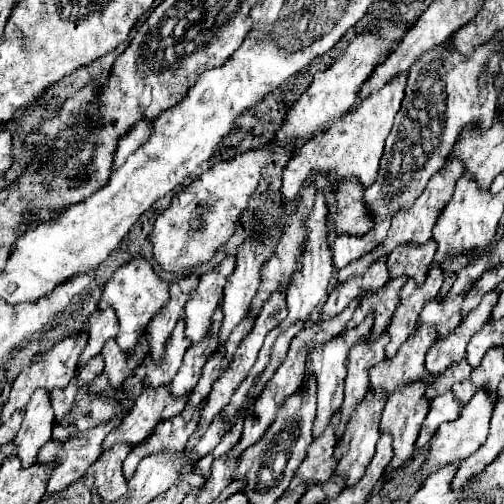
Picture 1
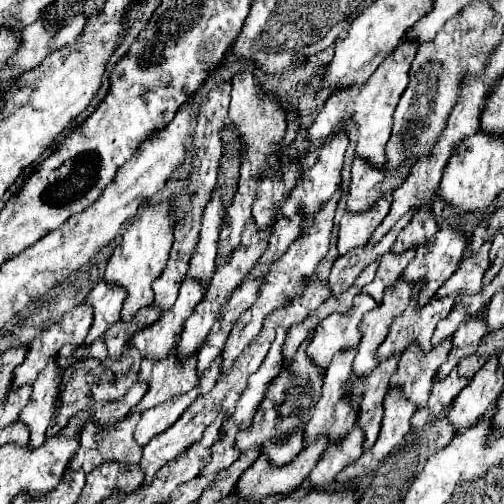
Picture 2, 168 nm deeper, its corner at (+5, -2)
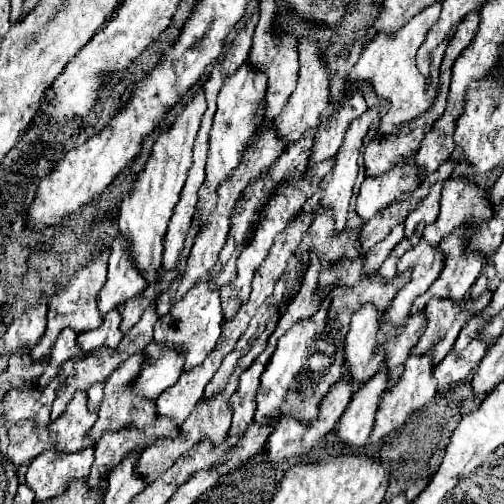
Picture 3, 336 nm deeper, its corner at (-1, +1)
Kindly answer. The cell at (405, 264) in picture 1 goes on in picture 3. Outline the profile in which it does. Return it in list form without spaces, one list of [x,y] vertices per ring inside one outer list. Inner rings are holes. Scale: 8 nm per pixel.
[[[434,183],[432,187],[430,187],[430,191],[428,191],[428,195],[420,201],[420,205],[414,209],[414,211],[410,211],[410,215],[406,217],[406,237],[410,237],[412,233],[414,233],[414,229],[416,229],[416,225],[420,223],[420,221],[424,221],[424,223],[434,223],[436,221],[436,217],[438,217],[438,203],[440,203],[440,191],[442,191],[442,183]]]

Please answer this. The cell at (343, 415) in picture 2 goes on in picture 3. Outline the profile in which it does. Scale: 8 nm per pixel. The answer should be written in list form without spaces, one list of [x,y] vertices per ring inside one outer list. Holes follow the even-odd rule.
[[[374,303],[362,305],[358,313],[352,315],[350,331],[346,335],[346,361],[344,371],[350,373],[352,381],[358,385],[368,381],[384,363],[384,349],[376,341],[378,331],[378,307]]]

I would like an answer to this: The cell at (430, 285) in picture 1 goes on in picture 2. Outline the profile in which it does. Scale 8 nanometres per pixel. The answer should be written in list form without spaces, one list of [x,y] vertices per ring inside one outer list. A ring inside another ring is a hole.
[[[442,224],[442,228],[438,230],[438,234],[434,236],[432,242],[426,242],[424,246],[420,246],[416,250],[416,258],[406,266],[406,270],[402,272],[402,278],[408,280],[408,284],[420,284],[420,282],[424,284],[420,288],[420,296],[416,298],[416,304],[420,304],[420,308],[424,304],[428,304],[428,300],[434,298],[436,290],[456,272],[456,268],[458,268],[458,264],[462,260],[464,250],[466,250],[466,242],[460,236],[460,230],[452,230],[446,224]]]

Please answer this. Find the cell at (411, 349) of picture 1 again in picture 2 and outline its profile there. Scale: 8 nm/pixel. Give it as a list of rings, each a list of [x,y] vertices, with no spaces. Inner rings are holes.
[[[420,284],[414,288],[414,296],[410,306],[404,310],[402,316],[396,318],[396,322],[390,326],[390,332],[386,336],[386,340],[380,344],[378,354],[376,354],[376,362],[380,364],[382,360],[386,360],[388,356],[394,354],[402,354],[408,350],[410,344],[418,344],[422,352],[430,352],[430,338],[436,330],[436,324],[440,320],[444,320],[452,306],[454,306],[454,296],[450,298],[442,298],[442,300],[430,300],[424,308],[416,308],[416,294],[420,290]]]

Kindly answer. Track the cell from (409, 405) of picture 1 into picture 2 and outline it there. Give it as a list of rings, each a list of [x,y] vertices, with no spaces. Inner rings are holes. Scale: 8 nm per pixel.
[[[444,340],[440,346],[424,354],[420,348],[416,348],[416,344],[412,344],[400,356],[398,370],[392,374],[388,390],[402,390],[410,402],[414,402],[418,408],[424,408],[432,390],[432,378],[438,366],[446,362],[450,348],[450,340]]]

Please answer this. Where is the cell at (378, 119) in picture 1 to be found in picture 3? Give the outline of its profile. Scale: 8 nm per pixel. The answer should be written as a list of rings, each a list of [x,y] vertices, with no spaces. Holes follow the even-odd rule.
[[[430,5],[430,7],[422,9],[422,13],[414,15],[396,33],[384,33],[384,31],[376,33],[370,39],[370,43],[366,45],[360,61],[354,65],[350,79],[352,81],[370,81],[374,85],[376,93],[390,101],[388,113],[380,121],[380,133],[386,133],[386,135],[396,133],[404,123],[408,123],[410,119],[414,119],[430,109],[434,95],[436,95],[436,87],[438,87],[438,69],[442,63],[442,55],[444,55],[444,49],[454,33],[450,33],[450,37],[446,37],[446,41],[442,41],[442,45],[438,45],[438,49],[434,49],[434,53],[432,53],[430,85],[426,83],[426,77],[416,67],[416,51],[424,43],[426,33],[438,21],[438,17],[440,17],[440,5]]]

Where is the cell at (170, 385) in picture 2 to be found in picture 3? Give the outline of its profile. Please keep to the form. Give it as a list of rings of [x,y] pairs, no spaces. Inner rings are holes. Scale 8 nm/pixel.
[[[246,245],[234,249],[232,257],[224,265],[224,269],[218,273],[218,277],[212,279],[212,275],[206,273],[206,277],[202,277],[202,281],[198,281],[198,285],[194,285],[194,289],[190,289],[190,293],[186,293],[186,297],[182,297],[182,301],[178,301],[178,305],[174,305],[174,309],[170,309],[170,313],[160,317],[154,325],[154,341],[166,341],[168,347],[178,347],[186,353],[184,369],[192,369],[192,367],[200,365],[206,359],[206,355],[214,349],[216,339],[220,337],[220,325],[224,319],[222,305],[220,305],[222,303],[220,301],[220,287],[234,281],[236,259],[244,247]],[[210,283],[214,283],[214,287],[210,287]]]

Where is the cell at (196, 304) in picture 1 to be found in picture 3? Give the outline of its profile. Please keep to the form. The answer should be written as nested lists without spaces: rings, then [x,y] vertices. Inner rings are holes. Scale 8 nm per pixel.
[[[248,61],[230,75],[230,81],[224,81],[220,93],[218,93],[218,111],[214,117],[214,127],[210,131],[210,151],[208,151],[208,161],[206,161],[206,181],[200,189],[200,201],[198,201],[198,209],[200,209],[200,219],[202,223],[206,223],[208,215],[216,209],[216,187],[218,183],[226,181],[234,167],[238,165],[244,149],[246,149],[246,141],[252,137],[256,123],[252,121],[252,115],[256,113],[256,107],[260,105],[260,101],[266,95],[266,73],[258,73],[258,69],[250,69]]]

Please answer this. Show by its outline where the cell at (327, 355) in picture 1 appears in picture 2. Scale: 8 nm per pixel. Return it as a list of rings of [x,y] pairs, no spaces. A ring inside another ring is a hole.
[[[358,294],[348,314],[332,314],[320,322],[320,326],[316,328],[316,336],[306,348],[308,358],[314,360],[320,372],[326,372],[336,352],[342,352],[344,348],[356,348],[356,344],[360,342],[360,320],[372,308],[376,308],[374,298]]]

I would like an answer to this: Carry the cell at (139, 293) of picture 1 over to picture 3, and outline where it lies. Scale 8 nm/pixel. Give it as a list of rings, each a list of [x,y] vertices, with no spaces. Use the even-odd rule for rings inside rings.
[[[200,87],[198,93],[192,97],[192,101],[176,115],[172,127],[158,135],[142,173],[138,175],[136,183],[130,187],[130,191],[126,193],[120,205],[120,219],[118,219],[120,233],[128,239],[132,261],[144,273],[148,283],[156,281],[156,271],[160,267],[164,251],[166,227],[176,203],[180,201],[180,191],[184,187],[188,169],[192,165],[192,147],[204,111],[206,111],[206,99],[204,99],[204,89]]]

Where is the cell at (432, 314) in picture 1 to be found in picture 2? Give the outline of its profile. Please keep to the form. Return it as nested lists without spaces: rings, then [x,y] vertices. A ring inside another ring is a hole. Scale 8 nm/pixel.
[[[488,238],[476,254],[462,260],[458,270],[438,288],[436,298],[478,294],[482,290],[482,276],[488,268],[488,250],[490,250],[490,246],[492,246],[492,238]]]

